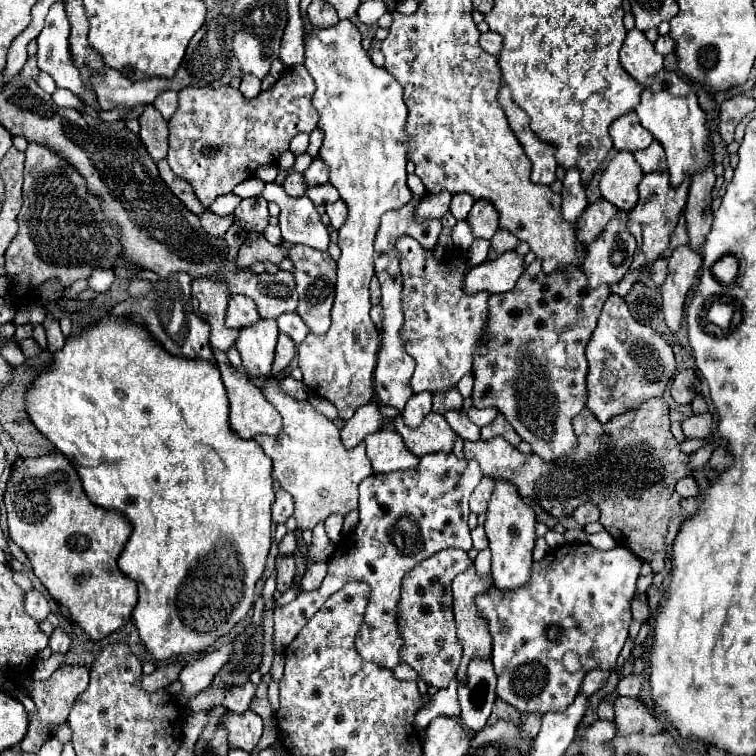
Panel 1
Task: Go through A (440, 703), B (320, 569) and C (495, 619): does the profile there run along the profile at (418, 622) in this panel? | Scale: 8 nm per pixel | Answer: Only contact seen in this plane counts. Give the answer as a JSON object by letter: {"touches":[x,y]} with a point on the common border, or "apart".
{"A":{"touches":[447,685]},"B":"apart","C":"apart"}

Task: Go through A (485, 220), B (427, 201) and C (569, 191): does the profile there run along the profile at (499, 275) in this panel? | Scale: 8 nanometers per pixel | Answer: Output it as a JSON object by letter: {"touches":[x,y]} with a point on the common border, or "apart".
{"A":"apart","B":"apart","C":"apart"}

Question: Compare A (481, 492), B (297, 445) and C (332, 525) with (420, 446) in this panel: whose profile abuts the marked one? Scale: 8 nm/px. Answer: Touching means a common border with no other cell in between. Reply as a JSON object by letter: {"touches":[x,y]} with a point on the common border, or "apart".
{"A":"apart","B":"apart","C":"apart"}

